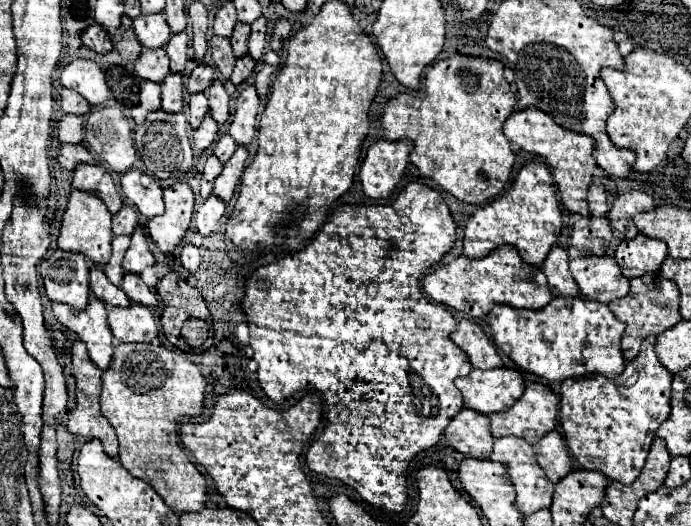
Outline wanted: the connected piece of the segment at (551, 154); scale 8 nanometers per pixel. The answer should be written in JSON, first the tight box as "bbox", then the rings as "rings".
{"bbox":[504,107,596,217],"rings":[[[536,107],[514,111],[504,121],[504,135],[510,139],[510,143],[516,143],[516,147],[520,147],[522,151],[536,153],[546,159],[546,163],[552,167],[554,183],[560,191],[562,205],[568,211],[580,213],[584,217],[590,215],[586,193],[588,193],[588,187],[592,181],[592,171],[596,169],[596,161],[592,157],[592,151],[594,151],[592,137],[560,127],[558,123],[554,123],[554,119],[550,115],[544,115],[544,111],[540,111]]]}

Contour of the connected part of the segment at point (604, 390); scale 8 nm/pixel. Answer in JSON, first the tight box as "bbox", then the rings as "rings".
{"bbox":[560,335,672,485],"rings":[[[648,335],[642,341],[640,353],[624,367],[624,371],[616,379],[608,379],[604,375],[584,375],[580,379],[566,379],[562,381],[560,389],[560,423],[564,429],[564,437],[568,443],[570,453],[584,469],[602,471],[608,479],[620,481],[624,485],[634,483],[640,475],[650,445],[656,437],[656,429],[668,419],[670,415],[670,383],[672,373],[668,373],[656,353],[654,353],[654,339],[656,335]]]}

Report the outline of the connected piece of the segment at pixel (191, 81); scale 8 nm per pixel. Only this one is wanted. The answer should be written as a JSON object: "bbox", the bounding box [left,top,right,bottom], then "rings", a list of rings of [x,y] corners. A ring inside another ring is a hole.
{"bbox":[186,63,214,93],"rings":[[[198,63],[194,67],[194,71],[186,79],[186,89],[188,89],[188,93],[204,91],[204,89],[210,87],[212,79],[214,79],[214,69],[210,65],[206,65],[206,63]]]}

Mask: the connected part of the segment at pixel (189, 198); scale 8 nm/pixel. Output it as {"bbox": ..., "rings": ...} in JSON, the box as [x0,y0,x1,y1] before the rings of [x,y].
{"bbox":[148,181,194,253],"rings":[[[176,181],[172,187],[164,189],[164,215],[152,217],[148,221],[148,233],[162,253],[172,253],[174,247],[184,239],[194,211],[194,193],[186,181]]]}

